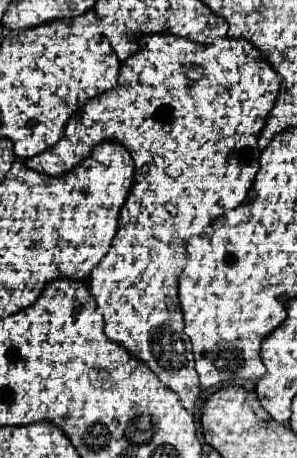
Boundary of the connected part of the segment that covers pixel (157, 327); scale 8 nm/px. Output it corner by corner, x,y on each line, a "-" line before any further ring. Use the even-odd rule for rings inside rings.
162,33
146,35
140,41
140,51
122,63
120,75
118,75
118,85
114,89
110,89
110,91
104,91
104,93
96,95
80,111
76,111
76,115
72,115
72,119
68,121
68,127
66,127
60,143
56,143
56,147
50,147
48,151
44,151
40,155
34,155
34,157
24,161
26,167
30,167
30,169
34,169
38,173
44,173
44,175
50,175
50,177
60,177
60,175
72,171
76,165
80,165
94,151
94,147
104,143
104,141
120,143
120,145
124,145
130,151
132,159
134,159
134,165
136,165
134,185
132,185
132,191
130,191
126,203
120,209
118,233
114,235
114,243
112,243
110,251
104,255
104,259
90,273
90,295
96,299
98,307
104,313
106,337
110,341
122,345
130,355
134,355
144,365
148,365
148,369
158,375
160,383
164,387
172,389
180,397
180,403
182,403
184,409
194,409
196,407
196,399
200,397
198,373
194,369
192,343
190,343
190,339
186,335
182,335
184,321
182,321
182,311
180,311
180,303
178,303
178,279
180,273
186,267
186,249
188,249
188,245
196,237
206,233
206,229
212,225
214,219
218,219
220,215
224,215
224,213
232,211
234,207
238,207
244,201
248,189
252,187
254,175
258,171
258,157
260,157
260,149
258,149
256,141
258,141
258,135
260,135
262,127
266,125
266,117
268,117
270,109
274,107
274,101
276,101
276,95
278,95
278,87
280,87
280,75
266,63
266,59
262,59
262,55
256,51
256,47
252,47
252,43
248,43
248,41
236,41
236,39
226,37
224,41
220,41
216,45
198,45
198,43
192,43
192,41
176,37
176,35
162,35
-
186,65
200,65
204,69
204,75
184,75

